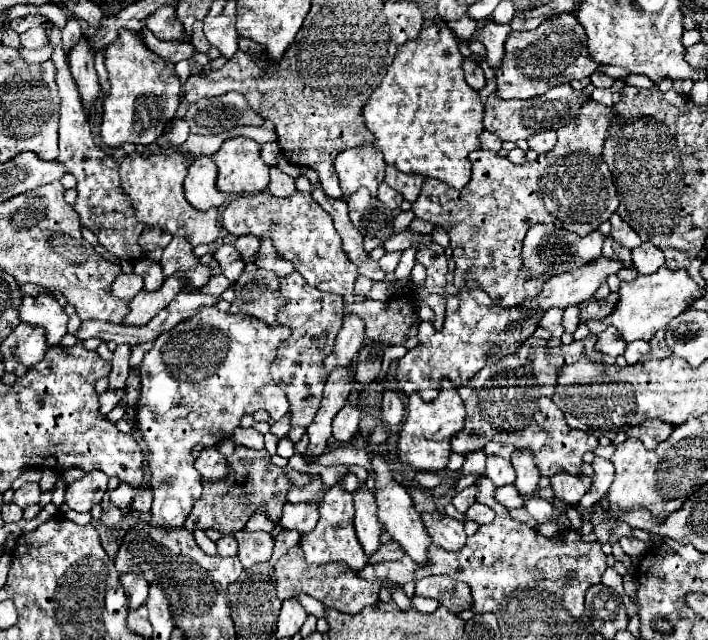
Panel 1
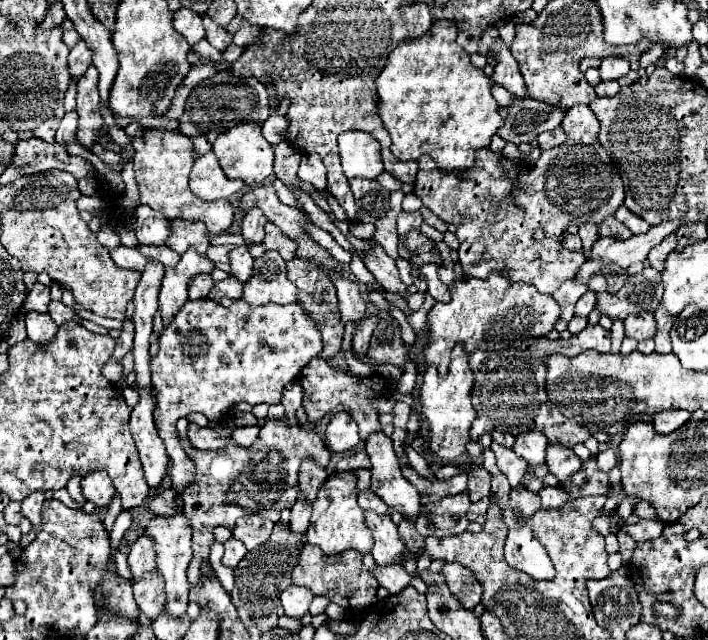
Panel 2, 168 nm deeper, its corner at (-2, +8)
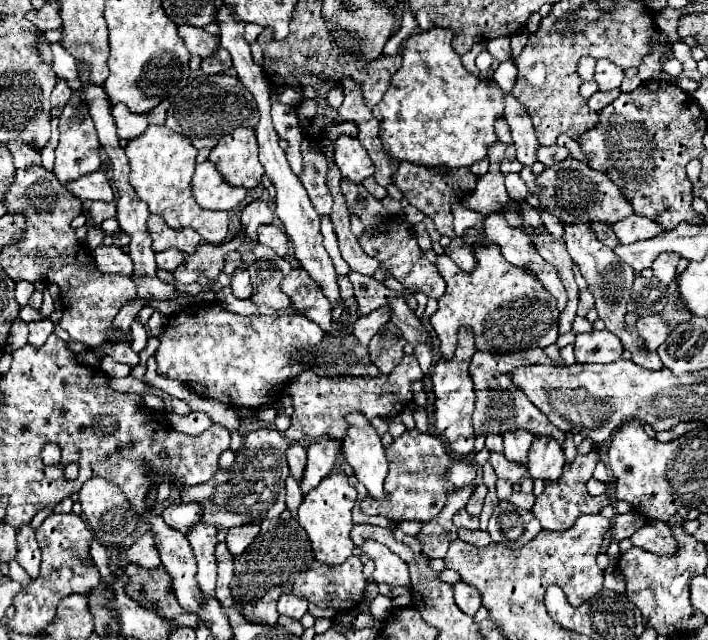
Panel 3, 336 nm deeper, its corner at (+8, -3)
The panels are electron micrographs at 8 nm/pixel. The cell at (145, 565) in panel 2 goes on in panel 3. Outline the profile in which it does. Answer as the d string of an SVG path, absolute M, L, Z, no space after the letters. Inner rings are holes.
M145 532L141 540L137 540L127 550L127 560L137 562L143 568L157 568L161 566L161 558L157 556L157 546L153 544L153 532Z

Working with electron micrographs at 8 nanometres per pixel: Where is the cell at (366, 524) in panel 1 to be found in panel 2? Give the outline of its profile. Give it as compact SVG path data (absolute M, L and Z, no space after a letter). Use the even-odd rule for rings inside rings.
M365 511L365 525L373 535L373 549L371 555L377 565L391 565L401 559L401 553L405 551L403 541L399 539L397 527L391 521L391 515L379 515Z

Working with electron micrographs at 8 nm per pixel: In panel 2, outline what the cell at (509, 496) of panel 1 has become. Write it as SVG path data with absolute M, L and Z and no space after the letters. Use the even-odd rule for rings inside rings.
M517 485L511 489L509 505L503 509L503 521L507 521L507 525L509 525L509 535L505 541L505 561L515 569L527 571L535 579L551 579L551 577L555 577L555 569L551 565L551 559L549 559L547 551L541 547L541 543L533 537L531 525L529 525L529 517L537 509L541 509L541 499L537 493L525 489L523 485Z

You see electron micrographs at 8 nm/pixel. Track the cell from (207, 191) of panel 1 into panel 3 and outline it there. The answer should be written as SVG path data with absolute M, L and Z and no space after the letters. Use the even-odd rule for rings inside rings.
M211 162L197 164L193 176L193 196L201 208L231 210L245 198L245 194L245 188L231 186Z

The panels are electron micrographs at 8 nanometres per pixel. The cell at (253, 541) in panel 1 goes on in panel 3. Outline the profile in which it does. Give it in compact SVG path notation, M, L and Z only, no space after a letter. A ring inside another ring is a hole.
M243 524L237 528L229 528L227 540L225 540L229 552L237 558L255 540L257 534L259 534L259 524Z

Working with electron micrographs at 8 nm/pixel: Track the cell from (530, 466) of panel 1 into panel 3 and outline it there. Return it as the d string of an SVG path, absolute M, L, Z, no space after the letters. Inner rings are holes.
M513 430L513 432L505 432L503 434L503 440L505 440L505 448L503 448L503 454L507 460L511 462L521 462L525 464L527 460L527 452L529 452L529 446L533 442L533 434L531 432L525 432L525 430Z

